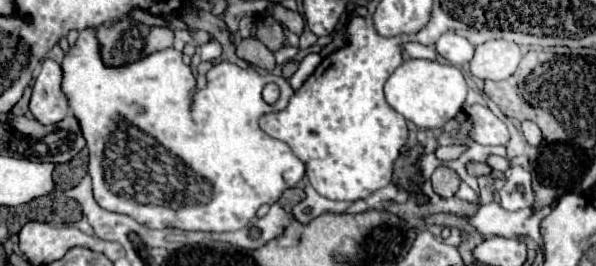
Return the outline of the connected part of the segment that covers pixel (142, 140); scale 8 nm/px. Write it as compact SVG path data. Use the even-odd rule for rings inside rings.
M86 28L80 32L76 44L72 48L68 48L64 52L64 60L62 60L62 72L64 72L64 86L62 92L68 98L68 104L80 124L82 136L86 140L86 146L90 150L90 160L88 160L88 174L92 178L92 186L94 186L94 198L98 198L98 204L106 210L114 210L120 214L130 214L136 222L148 226L148 228L180 228L180 230L202 230L202 232L230 232L230 230L240 230L244 228L254 216L256 210L262 204L274 204L278 202L280 194L288 188L288 172L290 172L290 188L296 186L304 174L306 174L306 166L300 158L294 156L294 152L290 150L288 144L270 138L268 134L264 134L258 126L258 118L262 114L268 112L280 112L286 108L290 96L294 94L294 90L290 88L288 80L284 80L282 76L274 76L274 74L258 74L254 68L238 68L236 64L230 62L218 62L216 66L210 68L208 72L208 84L206 88L198 89L194 94L194 98L190 100L190 92L196 86L194 74L190 72L190 68L182 62L182 52L174 50L174 48L166 48L166 50L158 50L152 52L150 56L144 56L136 62L130 62L128 66L108 66L102 62L102 54L100 54L100 42L96 38L94 28ZM266 82L276 82L282 90L280 100L276 102L276 106L266 106L266 102L262 102L262 88Z

